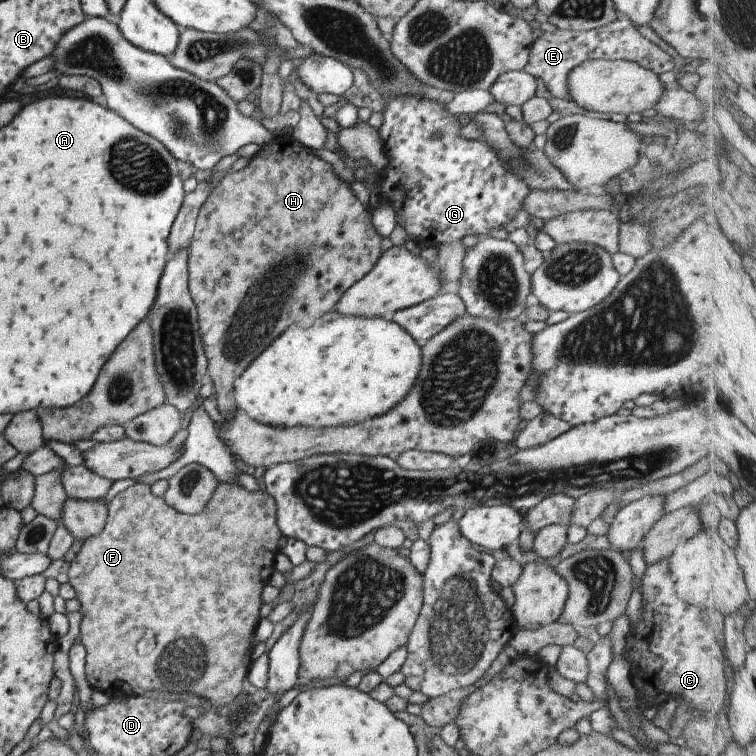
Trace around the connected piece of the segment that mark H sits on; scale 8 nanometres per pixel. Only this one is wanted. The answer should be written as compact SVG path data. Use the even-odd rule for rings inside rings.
M287 136L272 139L258 154L251 158L250 164L238 172L232 172L224 177L213 188L199 210L195 222L195 231L191 238L188 256L188 284L192 300L196 305L197 324L200 338L208 361L207 367L213 381L219 412L224 418L231 417L237 410L235 405L235 379L242 374L255 358L258 358L272 342L287 328L297 323L312 327L319 318L333 310L338 299L355 282L358 282L375 266L378 257L383 253L380 249L381 235L371 225L371 214L366 204L361 204L350 190L349 183L334 173L332 165L312 156L311 151L302 146L296 139Z

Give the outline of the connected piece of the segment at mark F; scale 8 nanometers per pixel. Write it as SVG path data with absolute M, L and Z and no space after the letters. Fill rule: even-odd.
M135 483L116 494L107 504L109 511L104 528L95 537L87 538L67 572L69 583L74 587L75 598L80 601L81 644L85 648L85 677L94 690L104 692L114 698L116 694L122 696L143 696L148 690L171 691L172 694L194 694L200 702L208 702L212 710L223 712L230 706L245 687L246 678L251 666L252 634L261 618L261 592L268 584L273 571L276 554L276 542L283 536L276 524L275 500L267 491L251 491L240 485L219 483L212 493L208 504L198 514L189 515L176 510L167 503L164 497L157 497L150 491L150 485Z

